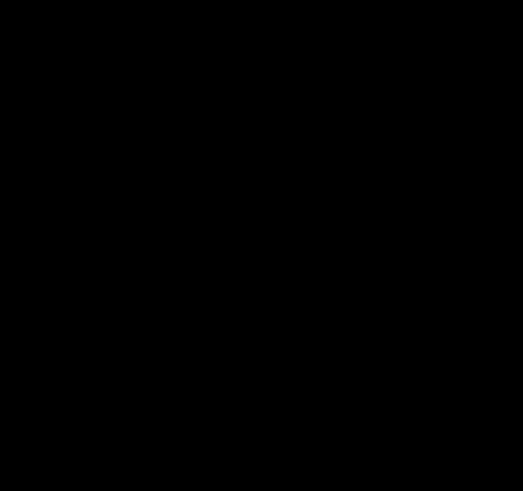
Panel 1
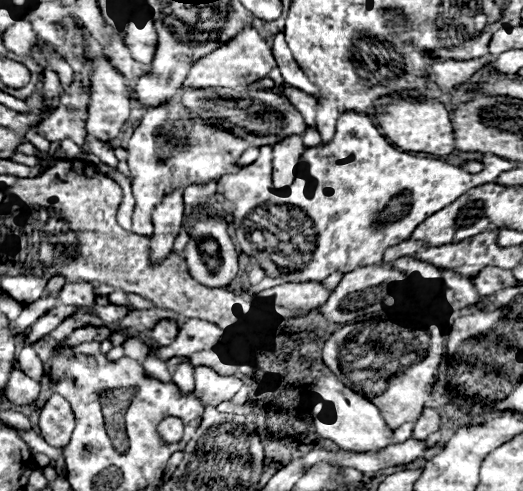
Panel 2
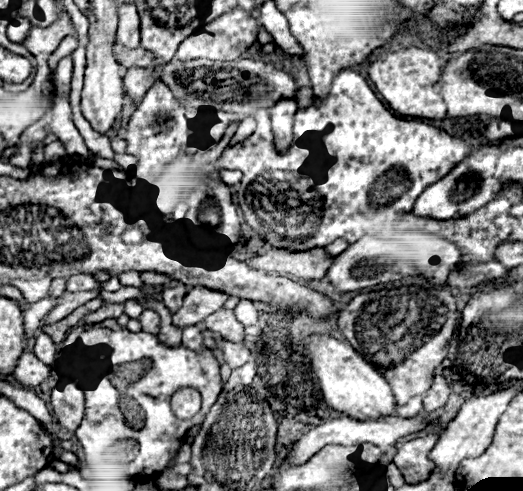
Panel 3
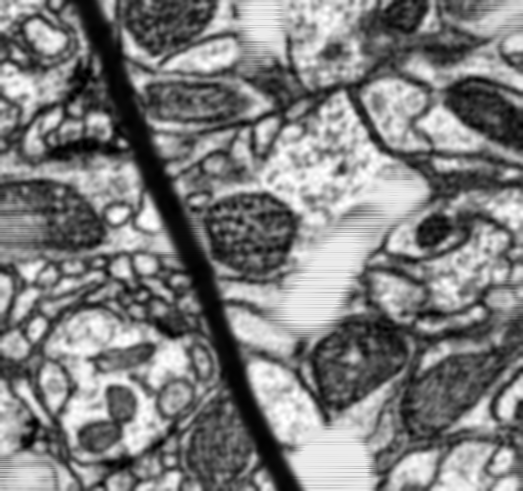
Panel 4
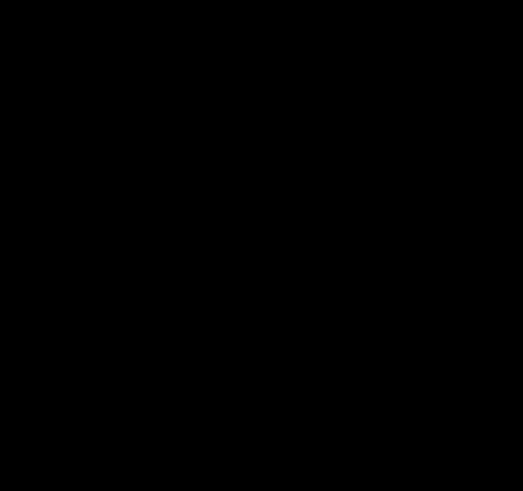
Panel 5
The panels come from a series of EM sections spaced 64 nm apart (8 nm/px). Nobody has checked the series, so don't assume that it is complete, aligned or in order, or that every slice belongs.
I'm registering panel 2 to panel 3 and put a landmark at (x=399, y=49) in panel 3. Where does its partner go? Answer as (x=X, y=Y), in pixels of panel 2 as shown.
(x=400, y=91)

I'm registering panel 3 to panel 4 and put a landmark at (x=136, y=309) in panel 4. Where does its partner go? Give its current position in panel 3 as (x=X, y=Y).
(x=135, y=321)

